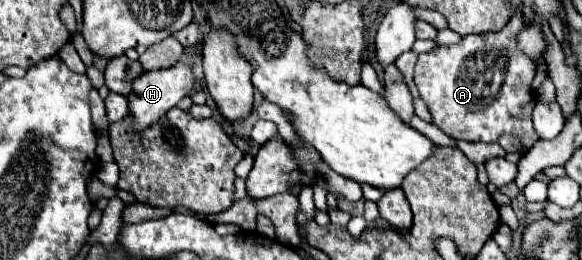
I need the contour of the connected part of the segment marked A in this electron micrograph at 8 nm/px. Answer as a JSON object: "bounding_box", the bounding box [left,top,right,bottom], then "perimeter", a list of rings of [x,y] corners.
{"bounding_box":[414,17,540,153],"perimeter":[[[512,17],[512,21],[508,21],[496,33],[472,33],[454,45],[438,45],[436,49],[418,57],[414,83],[432,113],[432,123],[448,137],[498,143],[506,153],[526,153],[540,139],[532,125],[532,109],[536,103],[532,93],[532,79],[536,75],[536,65],[530,57],[524,57],[524,53],[516,49],[516,37],[520,35],[520,29],[524,29],[524,19]]]}

